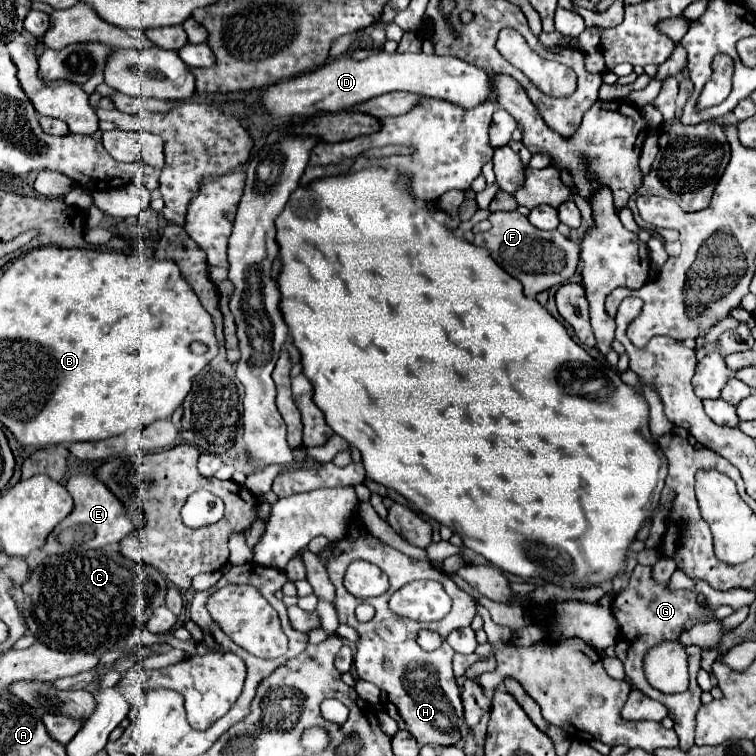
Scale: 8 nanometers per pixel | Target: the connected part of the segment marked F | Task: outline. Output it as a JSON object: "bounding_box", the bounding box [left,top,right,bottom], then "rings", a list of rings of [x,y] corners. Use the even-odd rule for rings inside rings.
{"bounding_box":[475,211,581,299],"rings":[[[517,211],[491,213],[489,221],[491,229],[485,233],[477,233],[475,245],[489,249],[497,265],[523,283],[525,295],[529,299],[535,299],[537,293],[563,285],[569,281],[569,277],[573,277],[579,265],[581,247],[571,239],[563,237],[559,231],[539,231],[529,223],[525,215]]]}

